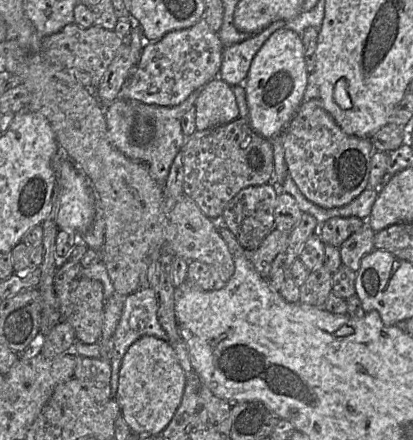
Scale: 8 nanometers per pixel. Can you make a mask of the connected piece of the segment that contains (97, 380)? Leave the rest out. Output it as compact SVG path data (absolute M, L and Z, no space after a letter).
M77 357L74 377L86 388L95 402L104 403L112 397L109 359Z

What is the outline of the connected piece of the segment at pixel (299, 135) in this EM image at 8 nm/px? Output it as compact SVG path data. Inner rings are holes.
M320 98L302 102L281 135L288 175L301 193L312 203L325 209L343 207L368 187L371 157L376 151L370 138L345 133L327 112Z

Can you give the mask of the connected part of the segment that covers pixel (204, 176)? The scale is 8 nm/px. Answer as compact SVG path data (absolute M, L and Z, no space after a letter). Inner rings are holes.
M248 120L234 121L198 131L182 147L183 193L210 219L221 216L228 203L244 188L272 181L274 154L271 141L256 133Z

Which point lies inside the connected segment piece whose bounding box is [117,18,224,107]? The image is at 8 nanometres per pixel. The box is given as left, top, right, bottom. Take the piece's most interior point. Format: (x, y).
(169, 70)

